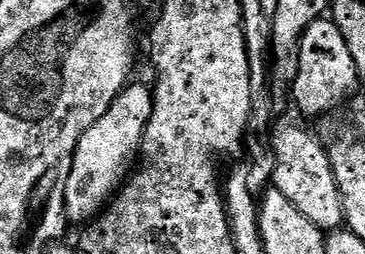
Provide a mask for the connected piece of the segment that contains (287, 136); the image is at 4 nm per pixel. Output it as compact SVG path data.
M277 126L272 131L271 141L273 156L277 158L272 181L276 190L283 192L283 196L321 230L336 232L342 229L346 221L344 204L326 143L301 126Z

